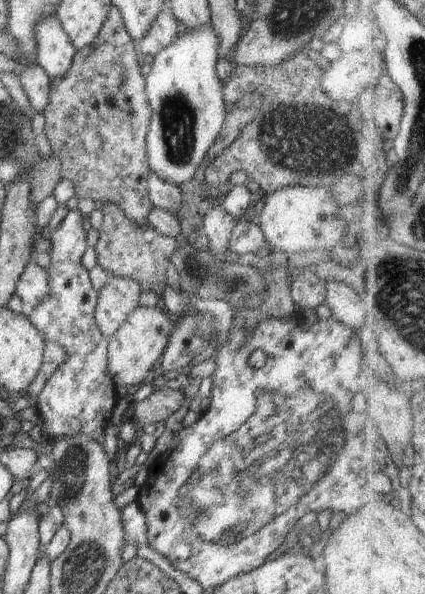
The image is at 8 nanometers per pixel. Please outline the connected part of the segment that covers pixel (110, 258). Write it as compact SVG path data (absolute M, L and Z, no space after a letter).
M112 204L105 205L103 223L98 232L100 237L95 245L97 264L109 275L134 279L142 292L152 291L162 296L168 283L166 269L170 267L170 257L179 247L176 239L162 235L144 223L135 223L120 207Z

